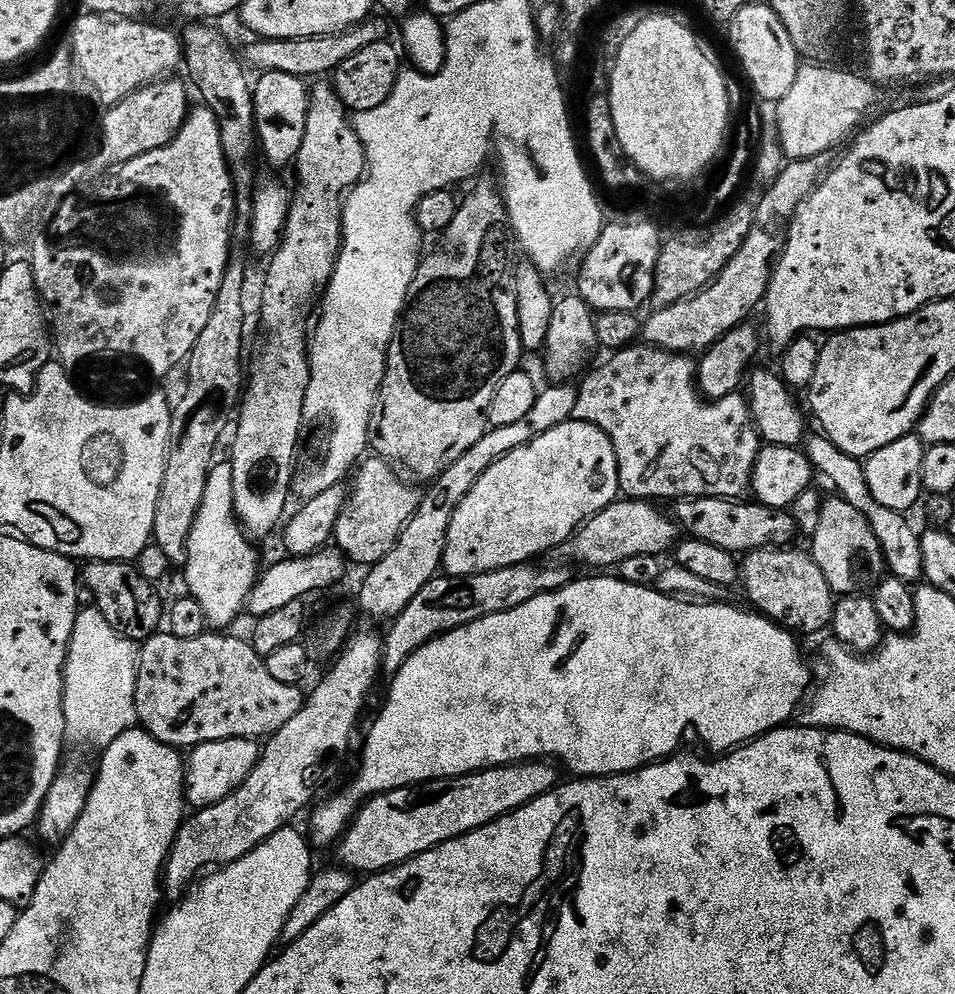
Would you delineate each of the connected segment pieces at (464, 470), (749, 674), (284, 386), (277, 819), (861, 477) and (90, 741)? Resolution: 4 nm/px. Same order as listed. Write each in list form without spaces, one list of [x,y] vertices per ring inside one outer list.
[[[553,383],[545,392],[543,389],[537,395],[530,414],[524,415],[521,420],[514,422],[511,426],[489,427],[488,432],[482,434],[482,438],[478,438],[478,442],[474,442],[474,446],[470,446],[470,450],[466,450],[466,454],[462,454],[462,458],[458,458],[458,462],[454,462],[454,466],[450,466],[437,480],[431,481],[427,485],[428,493],[425,491],[421,495],[418,510],[414,514],[414,518],[410,518],[410,522],[402,530],[394,550],[390,550],[390,554],[386,554],[386,558],[382,558],[382,562],[371,565],[365,571],[368,573],[365,574],[364,581],[360,584],[359,611],[361,613],[364,611],[372,620],[384,620],[383,622],[391,622],[396,619],[398,614],[402,614],[402,610],[406,610],[406,606],[410,606],[410,602],[414,602],[414,594],[418,594],[418,590],[422,590],[422,586],[435,580],[441,571],[444,563],[446,534],[450,530],[454,510],[458,510],[462,498],[466,498],[466,494],[470,494],[470,490],[474,490],[478,478],[482,478],[482,474],[486,474],[486,470],[490,470],[490,466],[494,466],[494,462],[506,458],[506,454],[534,442],[534,438],[546,434],[546,430],[554,430],[554,426],[562,426],[572,419],[575,402],[576,388],[571,383]]]
[[[612,574],[589,576],[592,576],[589,580],[573,579],[572,583],[557,592],[530,598],[526,606],[518,606],[502,614],[490,614],[486,618],[478,618],[478,622],[470,622],[458,630],[450,630],[426,642],[426,646],[410,654],[404,665],[391,677],[392,689],[388,692],[388,701],[385,702],[384,709],[377,714],[376,721],[368,732],[368,741],[364,744],[360,773],[353,778],[349,788],[342,789],[337,796],[330,797],[325,804],[317,803],[311,809],[311,812],[313,811],[311,843],[317,849],[318,847],[328,848],[331,844],[333,847],[347,832],[349,824],[352,823],[352,817],[360,811],[362,805],[373,796],[379,796],[381,792],[393,792],[399,788],[410,788],[434,780],[446,780],[453,776],[469,776],[471,772],[482,772],[486,768],[501,768],[504,764],[544,762],[549,758],[553,761],[561,760],[572,771],[571,775],[576,778],[617,776],[627,772],[637,772],[648,764],[656,764],[659,760],[667,760],[669,756],[679,753],[680,743],[691,728],[696,728],[701,742],[706,747],[713,748],[716,751],[713,753],[727,754],[744,747],[745,744],[752,743],[759,736],[765,736],[767,732],[773,732],[775,728],[785,727],[791,721],[788,719],[792,715],[793,719],[801,711],[813,687],[812,672],[808,669],[799,646],[796,645],[797,637],[788,629],[781,628],[779,624],[775,624],[755,610],[743,612],[732,604],[689,602],[684,598],[673,598],[669,593],[656,588],[630,586],[630,582]]]
[[[313,87],[306,138],[294,165],[296,192],[294,188],[284,235],[279,248],[271,253],[272,265],[264,276],[264,289],[260,292],[260,316],[268,333],[256,361],[253,364],[251,361],[246,391],[234,424],[236,437],[232,440],[230,457],[234,510],[241,528],[252,538],[268,536],[276,527],[277,531],[289,511],[288,495],[293,495],[298,475],[296,447],[300,444],[300,431],[306,428],[306,386],[310,386],[308,311],[316,291],[318,296],[332,280],[344,241],[344,201],[364,179],[367,170],[364,147],[335,88]]]
[[[356,634],[347,641],[343,651],[331,662],[329,672],[317,682],[316,689],[307,693],[302,710],[282,730],[267,737],[260,760],[246,782],[234,794],[222,798],[222,802],[193,811],[185,819],[164,865],[162,888],[167,895],[169,892],[175,898],[183,897],[198,877],[213,866],[238,862],[266,842],[266,838],[289,827],[295,821],[292,819],[317,799],[324,776],[332,772],[332,763],[346,755],[352,744],[368,695],[376,679],[382,676],[383,662],[384,641],[379,635]]]
[[[823,434],[809,435],[806,440],[806,451],[813,469],[820,472],[837,488],[839,499],[850,502],[854,510],[858,510],[870,522],[874,530],[874,538],[878,538],[878,546],[882,546],[884,563],[887,571],[896,576],[902,582],[910,586],[915,585],[924,575],[924,566],[922,564],[922,542],[921,533],[916,532],[914,525],[908,521],[909,517],[898,510],[886,510],[886,506],[874,502],[874,494],[870,494],[870,485],[866,482],[863,463],[857,457],[846,454],[834,446],[828,437]]]
[[[94,606],[81,607],[74,622],[74,634],[70,638],[68,657],[64,660],[64,731],[69,745],[77,744],[80,748],[103,750],[126,730],[137,727],[136,703],[136,661],[138,659],[137,641],[126,638],[106,622],[106,618]]]

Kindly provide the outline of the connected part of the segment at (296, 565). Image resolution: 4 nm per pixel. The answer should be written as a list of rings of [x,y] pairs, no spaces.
[[[325,546],[319,552],[309,556],[293,556],[283,559],[277,564],[270,565],[269,568],[267,565],[257,576],[256,585],[252,588],[246,605],[247,615],[252,615],[252,618],[274,614],[274,610],[278,610],[281,606],[308,598],[311,592],[324,592],[327,588],[334,587],[344,576],[346,557],[335,546]]]

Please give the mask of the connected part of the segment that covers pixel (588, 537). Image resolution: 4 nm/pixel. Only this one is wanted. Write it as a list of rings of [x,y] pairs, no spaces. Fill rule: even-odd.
[[[617,498],[610,506],[606,506],[606,510],[587,520],[572,539],[560,545],[558,555],[564,559],[561,561],[573,565],[585,564],[592,568],[588,570],[612,570],[626,562],[626,558],[638,558],[638,554],[663,557],[664,552],[671,553],[681,539],[682,532],[669,513],[667,516],[656,508],[659,507],[647,500]]]

